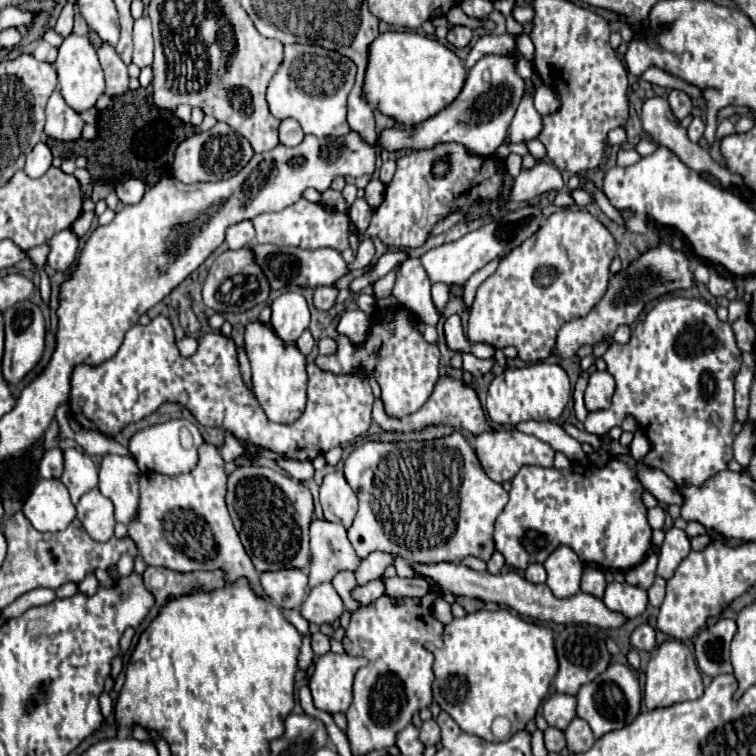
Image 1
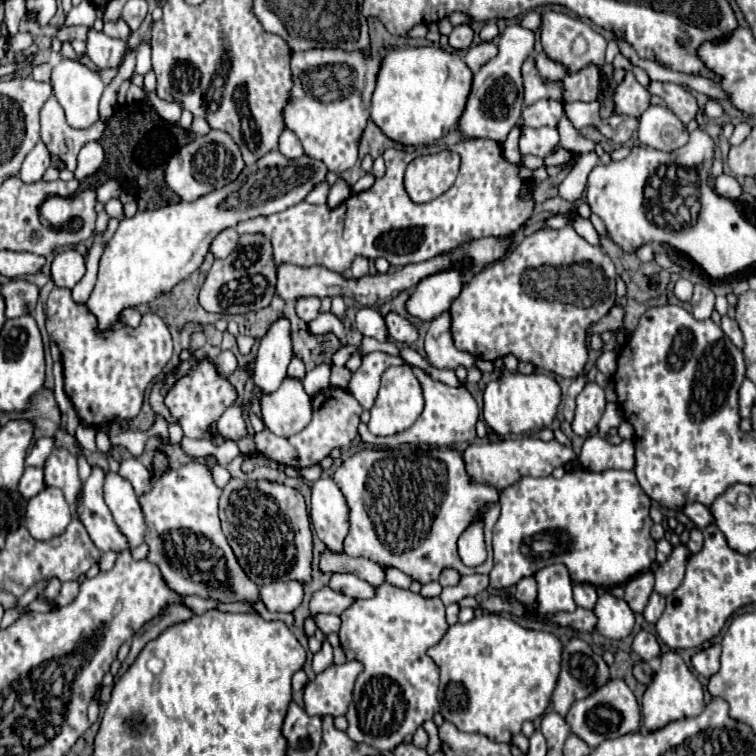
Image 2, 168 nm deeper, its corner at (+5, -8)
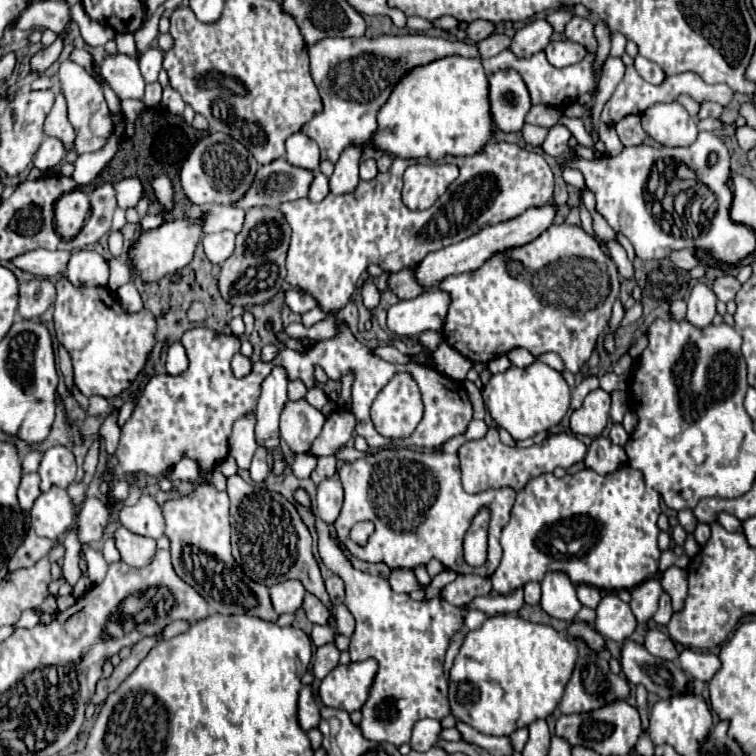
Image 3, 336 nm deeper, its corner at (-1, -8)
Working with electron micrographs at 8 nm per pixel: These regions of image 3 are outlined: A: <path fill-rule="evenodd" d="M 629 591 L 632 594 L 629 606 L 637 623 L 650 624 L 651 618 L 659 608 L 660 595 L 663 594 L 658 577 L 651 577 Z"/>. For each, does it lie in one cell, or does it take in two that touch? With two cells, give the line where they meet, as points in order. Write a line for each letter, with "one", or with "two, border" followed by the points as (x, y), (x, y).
A: one

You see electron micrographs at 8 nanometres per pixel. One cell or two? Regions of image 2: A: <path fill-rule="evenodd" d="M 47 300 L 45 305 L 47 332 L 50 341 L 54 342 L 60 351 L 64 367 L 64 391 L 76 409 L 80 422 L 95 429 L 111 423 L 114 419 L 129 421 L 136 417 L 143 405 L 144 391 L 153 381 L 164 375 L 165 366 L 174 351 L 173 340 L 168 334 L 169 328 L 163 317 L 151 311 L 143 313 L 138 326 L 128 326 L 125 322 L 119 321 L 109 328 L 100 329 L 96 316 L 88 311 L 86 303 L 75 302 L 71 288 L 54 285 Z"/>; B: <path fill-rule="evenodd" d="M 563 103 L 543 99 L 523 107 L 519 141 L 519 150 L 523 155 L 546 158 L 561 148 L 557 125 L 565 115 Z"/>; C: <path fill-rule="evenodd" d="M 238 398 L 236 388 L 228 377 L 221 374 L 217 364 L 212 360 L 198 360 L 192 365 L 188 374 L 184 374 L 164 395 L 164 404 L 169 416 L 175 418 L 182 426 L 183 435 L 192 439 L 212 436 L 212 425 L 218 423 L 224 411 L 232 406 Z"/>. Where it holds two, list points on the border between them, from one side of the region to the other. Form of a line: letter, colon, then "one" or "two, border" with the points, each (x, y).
A: one
B: two, border (521, 124), (529, 127), (556, 127)
C: one

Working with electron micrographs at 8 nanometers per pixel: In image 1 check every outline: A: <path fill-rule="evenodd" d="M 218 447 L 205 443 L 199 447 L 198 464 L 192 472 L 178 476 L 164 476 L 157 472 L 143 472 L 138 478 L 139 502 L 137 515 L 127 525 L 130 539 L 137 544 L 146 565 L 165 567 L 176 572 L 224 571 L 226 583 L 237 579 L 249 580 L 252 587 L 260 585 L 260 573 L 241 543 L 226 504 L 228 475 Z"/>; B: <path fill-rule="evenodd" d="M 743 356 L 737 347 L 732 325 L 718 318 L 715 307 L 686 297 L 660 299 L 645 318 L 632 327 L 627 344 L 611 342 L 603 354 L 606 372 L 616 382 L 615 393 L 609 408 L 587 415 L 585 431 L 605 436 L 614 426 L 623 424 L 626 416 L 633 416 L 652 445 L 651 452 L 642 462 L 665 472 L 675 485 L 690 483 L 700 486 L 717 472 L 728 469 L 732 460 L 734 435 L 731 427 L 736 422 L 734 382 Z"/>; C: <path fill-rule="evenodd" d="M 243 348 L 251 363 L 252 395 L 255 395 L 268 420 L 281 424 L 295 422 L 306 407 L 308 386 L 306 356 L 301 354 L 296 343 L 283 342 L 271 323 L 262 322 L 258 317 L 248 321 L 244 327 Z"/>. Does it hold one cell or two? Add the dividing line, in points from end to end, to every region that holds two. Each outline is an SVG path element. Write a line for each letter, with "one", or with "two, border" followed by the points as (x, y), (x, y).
A: one
B: one
C: one

